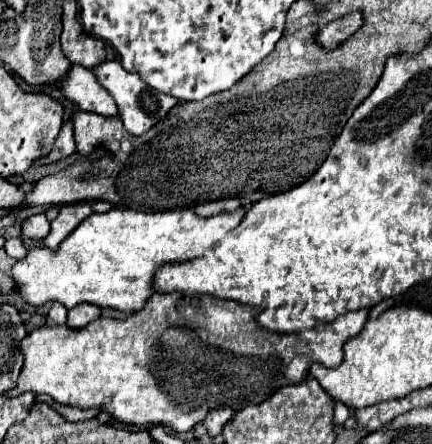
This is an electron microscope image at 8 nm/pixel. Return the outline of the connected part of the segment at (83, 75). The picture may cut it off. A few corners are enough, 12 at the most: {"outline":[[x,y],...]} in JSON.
{"outline":[[74,65],[58,83],[78,111],[116,117],[92,69]]}

